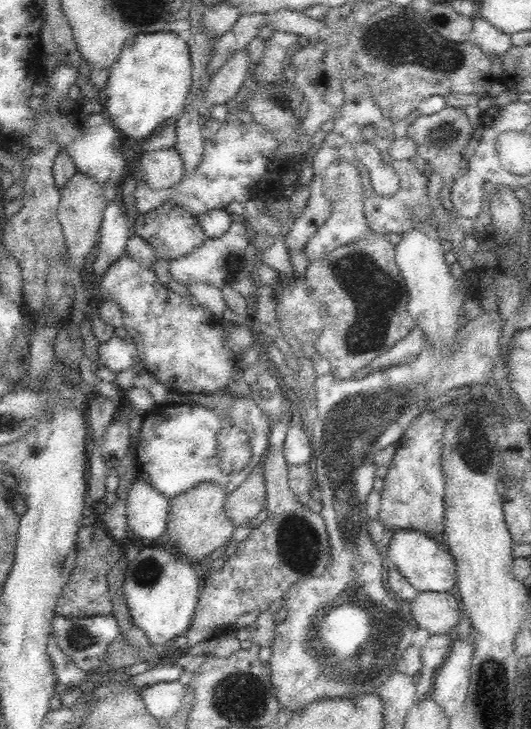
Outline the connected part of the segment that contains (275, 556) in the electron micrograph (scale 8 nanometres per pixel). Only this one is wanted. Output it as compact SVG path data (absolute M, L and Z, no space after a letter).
M264 372L258 375L256 382L250 388L250 398L270 416L270 421L272 421L268 448L265 454L266 459L264 462L259 463L265 480L265 489L267 492L265 509L268 510L268 517L261 524L254 527L245 540L239 542L234 555L226 557L224 564L217 564L208 572L203 572L202 585L198 593L194 616L188 630L185 632L188 638L187 647L196 646L202 640L210 640L211 638L219 639L229 630L235 628L238 618L245 612L262 612L263 610L268 610L274 601L280 600L280 598L284 599L286 592L296 582L306 580L310 576L324 574L330 568L330 562L332 562L330 537L328 537L327 528L322 516L304 507L289 487L287 479L289 466L283 452L284 441L291 424L289 417L281 410L283 401L281 383L274 375L271 376L268 372Z

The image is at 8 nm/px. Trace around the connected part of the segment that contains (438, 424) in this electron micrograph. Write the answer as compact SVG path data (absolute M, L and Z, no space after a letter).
M433 408L410 421L402 438L395 444L395 454L381 488L380 517L385 530L422 532L440 538L443 532L445 478L441 465L441 434L445 420Z

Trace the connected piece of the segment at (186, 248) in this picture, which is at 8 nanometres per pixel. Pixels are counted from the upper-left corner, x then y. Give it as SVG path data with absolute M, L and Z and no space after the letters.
M166 201L158 209L145 215L138 214L132 225L132 232L152 247L156 258L168 258L170 261L190 254L207 240L198 216L172 201Z

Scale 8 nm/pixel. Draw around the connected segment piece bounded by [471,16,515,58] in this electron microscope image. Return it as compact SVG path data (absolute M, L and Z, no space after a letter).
M480 16L473 18L471 41L487 52L491 58L501 57L504 52L510 50L514 40L512 36L494 29L490 22L484 21Z

